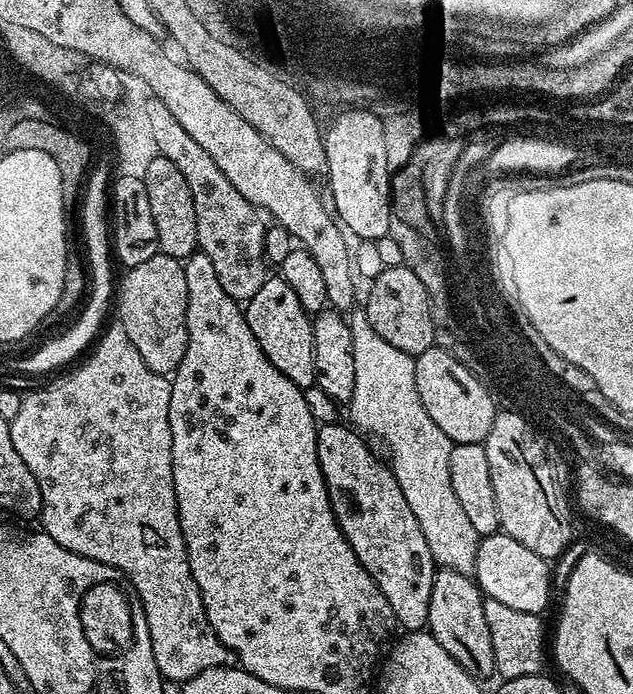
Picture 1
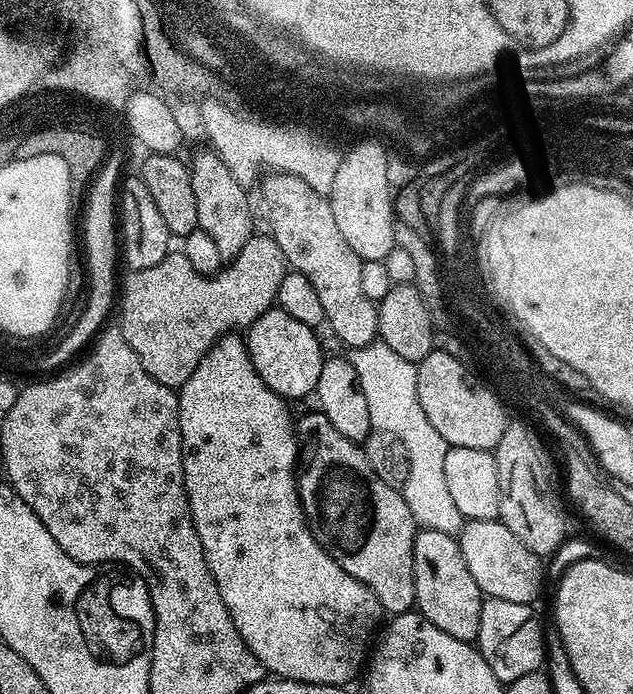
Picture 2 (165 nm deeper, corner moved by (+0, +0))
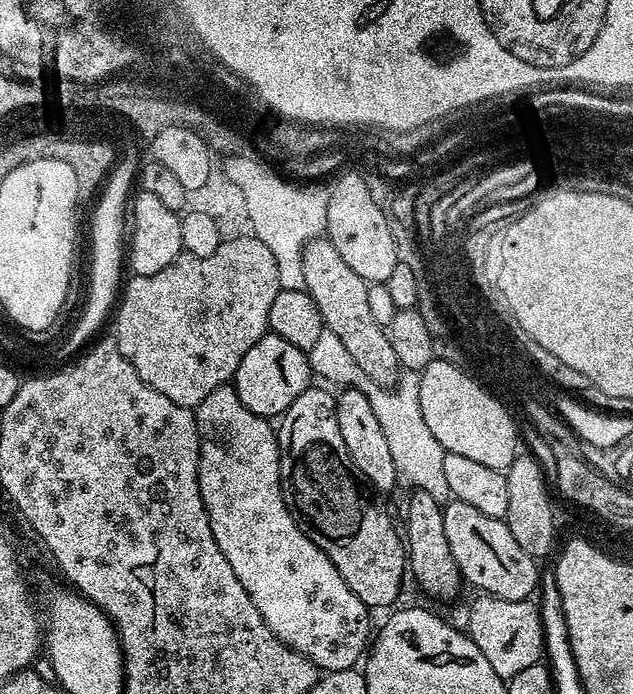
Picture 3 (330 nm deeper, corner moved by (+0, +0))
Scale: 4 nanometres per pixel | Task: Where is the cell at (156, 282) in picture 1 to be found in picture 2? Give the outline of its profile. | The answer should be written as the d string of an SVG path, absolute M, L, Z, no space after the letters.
M254 234L246 242L246 246L232 260L227 261L221 267L220 271L214 276L204 276L198 270L194 270L190 266L190 258L186 258L183 251L172 250L166 258L162 258L162 262L157 262L154 266L146 266L129 271L128 277L123 277L122 287L118 292L118 312L120 308L120 320L118 327L122 330L122 334L126 338L126 342L130 342L130 350L134 350L134 354L138 354L138 362L142 362L142 366L146 366L146 374L150 374L150 378L154 378L162 386L178 390L188 381L190 374L194 374L194 370L198 370L198 362L210 351L211 348L220 340L222 336L235 333L237 330L247 330L262 313L276 304L276 295L278 294L278 286L282 286L282 278L290 271L288 262L282 254L282 246L278 246L278 242L270 234Z

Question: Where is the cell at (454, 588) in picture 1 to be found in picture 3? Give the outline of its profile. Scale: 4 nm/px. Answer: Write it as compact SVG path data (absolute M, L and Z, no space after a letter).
M416 490L408 500L408 513L404 520L408 529L403 529L402 539L406 545L406 568L416 579L416 584L428 596L436 600L452 600L460 592L462 577L458 562L450 551L450 541L446 539L446 526L442 526L444 509L441 501L430 498L430 494Z

